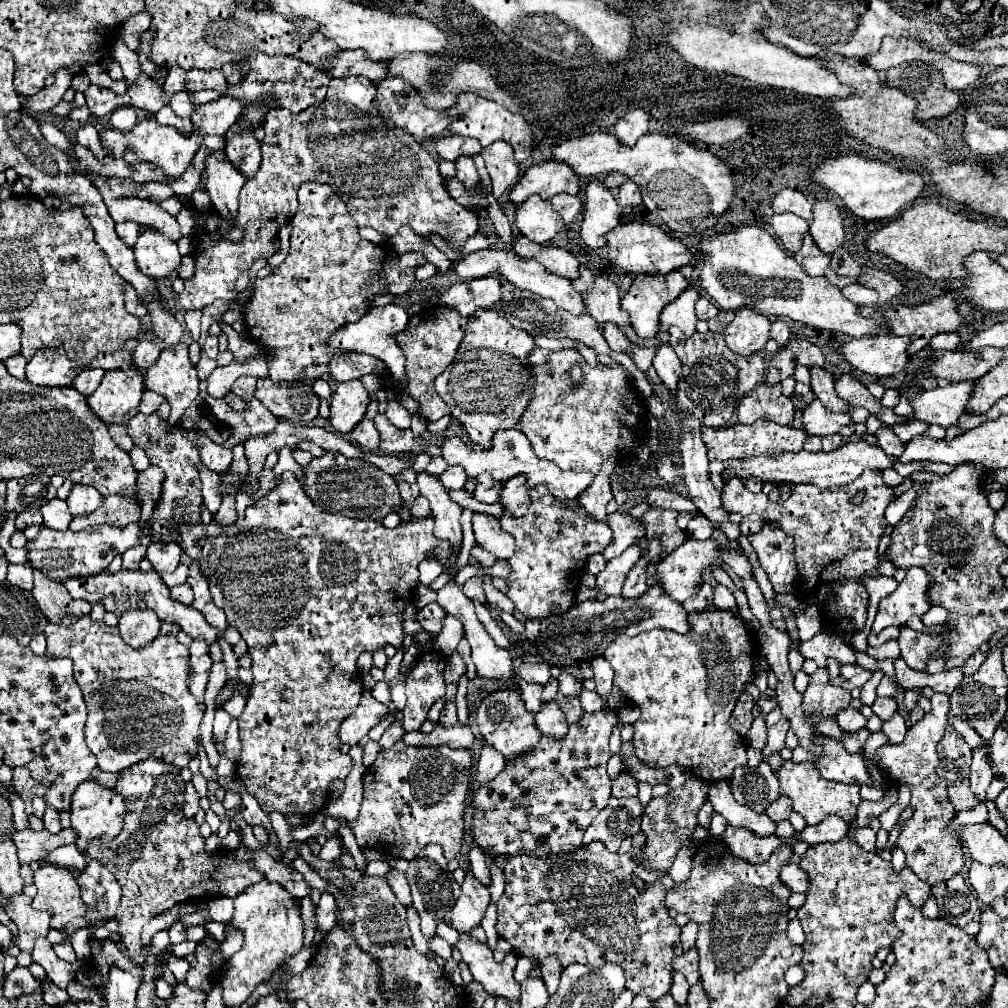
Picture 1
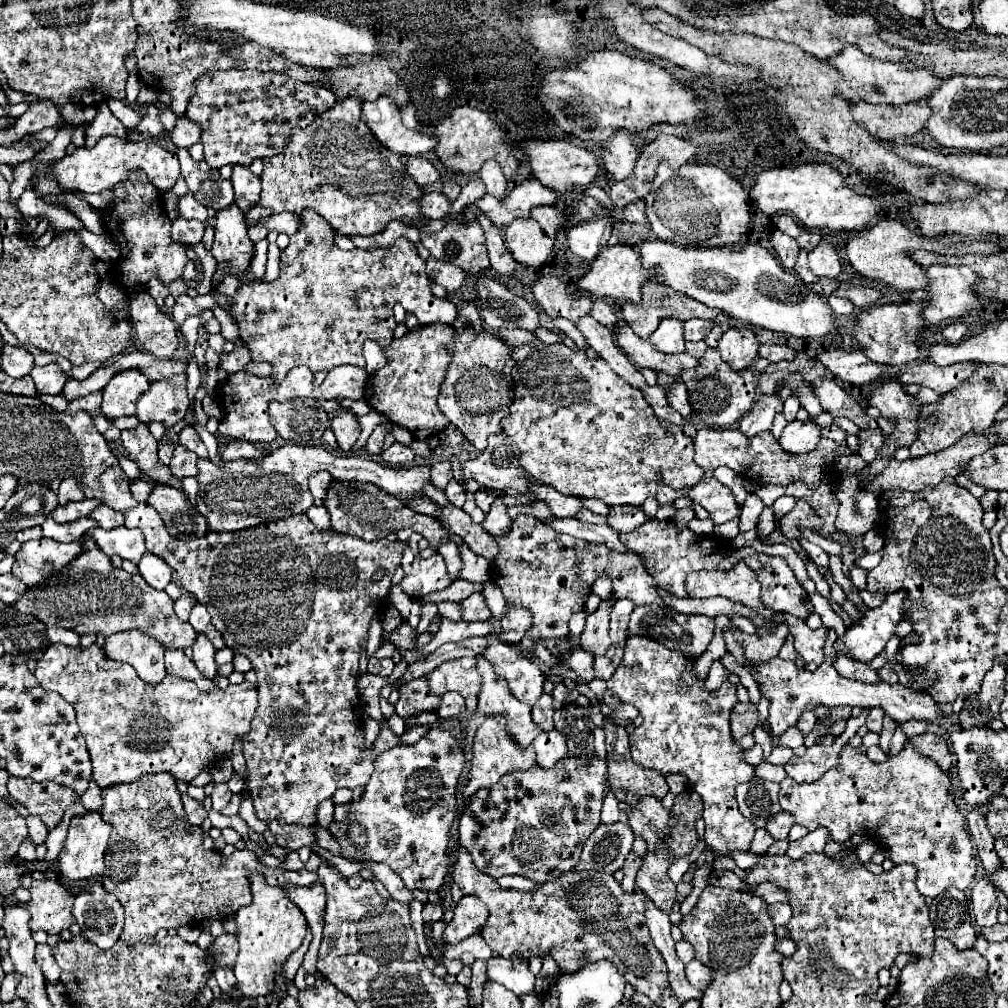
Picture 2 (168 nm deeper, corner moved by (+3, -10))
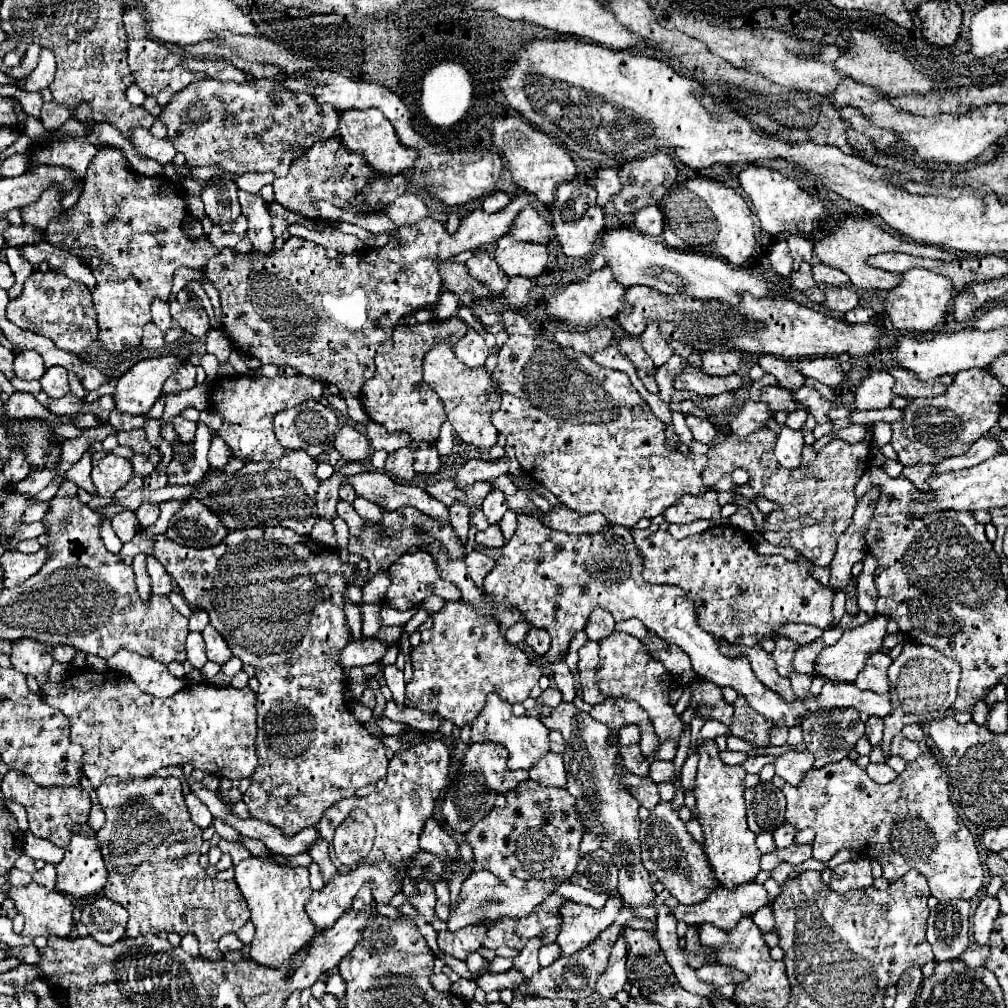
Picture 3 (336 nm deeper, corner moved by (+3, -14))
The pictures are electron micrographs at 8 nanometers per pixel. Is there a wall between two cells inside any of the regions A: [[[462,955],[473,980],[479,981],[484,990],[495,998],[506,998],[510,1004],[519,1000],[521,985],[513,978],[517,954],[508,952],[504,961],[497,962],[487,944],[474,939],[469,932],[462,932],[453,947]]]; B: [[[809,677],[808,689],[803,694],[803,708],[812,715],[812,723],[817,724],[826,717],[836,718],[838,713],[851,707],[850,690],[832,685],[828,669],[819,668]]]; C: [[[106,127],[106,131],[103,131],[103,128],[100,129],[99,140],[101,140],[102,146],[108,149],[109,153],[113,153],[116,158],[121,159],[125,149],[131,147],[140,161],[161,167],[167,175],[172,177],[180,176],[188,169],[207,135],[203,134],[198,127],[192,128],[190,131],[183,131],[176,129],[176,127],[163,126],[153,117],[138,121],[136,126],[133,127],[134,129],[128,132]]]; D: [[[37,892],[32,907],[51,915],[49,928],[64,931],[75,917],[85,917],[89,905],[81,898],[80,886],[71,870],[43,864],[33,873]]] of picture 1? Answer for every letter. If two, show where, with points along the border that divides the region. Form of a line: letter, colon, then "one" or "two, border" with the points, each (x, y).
A: one
B: one
C: one
D: one

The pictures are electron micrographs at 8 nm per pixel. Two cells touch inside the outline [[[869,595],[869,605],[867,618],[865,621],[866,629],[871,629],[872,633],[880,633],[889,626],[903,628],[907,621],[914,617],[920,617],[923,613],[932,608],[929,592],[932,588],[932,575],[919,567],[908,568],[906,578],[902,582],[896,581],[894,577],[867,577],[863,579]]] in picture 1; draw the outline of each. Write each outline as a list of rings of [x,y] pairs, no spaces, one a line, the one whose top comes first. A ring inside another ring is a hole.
[[[919,567],[908,568],[906,578],[902,582],[899,582],[895,591],[890,593],[888,597],[880,600],[871,632],[877,634],[889,626],[903,628],[903,626],[906,626],[907,621],[911,617],[914,617],[914,615],[920,617],[923,613],[927,613],[932,608],[929,598],[930,588],[932,588],[932,575],[928,571]]]
[[[879,575],[878,577],[867,577],[863,579],[863,582],[869,595],[865,627],[866,629],[871,629],[880,600],[884,599],[884,597],[888,597],[890,593],[893,593],[896,587],[898,587],[899,581],[896,581],[896,578],[894,577]]]

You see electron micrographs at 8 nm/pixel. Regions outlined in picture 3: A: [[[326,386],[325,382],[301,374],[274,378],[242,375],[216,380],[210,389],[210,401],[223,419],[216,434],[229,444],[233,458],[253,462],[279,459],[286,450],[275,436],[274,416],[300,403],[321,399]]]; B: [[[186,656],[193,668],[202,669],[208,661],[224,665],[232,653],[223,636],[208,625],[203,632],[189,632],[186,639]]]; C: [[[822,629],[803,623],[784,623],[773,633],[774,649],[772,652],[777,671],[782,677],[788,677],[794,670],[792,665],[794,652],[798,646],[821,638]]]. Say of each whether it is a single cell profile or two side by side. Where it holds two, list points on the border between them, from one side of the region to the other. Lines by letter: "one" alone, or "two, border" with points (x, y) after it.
A: one
B: two, border (201, 632), (200, 635), (204, 640), (205, 653), (208, 660)
C: two, border (774, 638), (779, 635), (786, 635), (798, 645)

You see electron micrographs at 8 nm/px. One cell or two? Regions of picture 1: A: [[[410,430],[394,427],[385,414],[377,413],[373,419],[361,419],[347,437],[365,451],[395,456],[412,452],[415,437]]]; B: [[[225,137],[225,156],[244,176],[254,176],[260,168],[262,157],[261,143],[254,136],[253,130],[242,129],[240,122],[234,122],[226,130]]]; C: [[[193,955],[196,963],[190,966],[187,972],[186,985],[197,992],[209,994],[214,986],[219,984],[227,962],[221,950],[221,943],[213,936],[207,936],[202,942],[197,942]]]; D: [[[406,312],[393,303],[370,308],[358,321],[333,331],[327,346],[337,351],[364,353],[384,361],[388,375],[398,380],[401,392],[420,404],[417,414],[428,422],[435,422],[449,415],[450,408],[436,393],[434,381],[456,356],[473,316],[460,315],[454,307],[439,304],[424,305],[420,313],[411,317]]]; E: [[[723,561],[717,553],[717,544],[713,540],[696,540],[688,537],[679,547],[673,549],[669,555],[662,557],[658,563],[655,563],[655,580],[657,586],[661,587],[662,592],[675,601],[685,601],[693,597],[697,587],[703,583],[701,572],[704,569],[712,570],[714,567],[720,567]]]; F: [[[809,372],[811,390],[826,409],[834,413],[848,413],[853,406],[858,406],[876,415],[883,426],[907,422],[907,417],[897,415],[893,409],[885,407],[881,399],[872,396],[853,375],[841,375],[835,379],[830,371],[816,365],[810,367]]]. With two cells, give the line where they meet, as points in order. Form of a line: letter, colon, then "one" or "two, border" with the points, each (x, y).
A: two, border (373, 419), (373, 425), (378, 434), (378, 450)
B: one
C: one
D: two, border (409, 317), (395, 337), (404, 358), (404, 375), (409, 393)
E: one
F: two, border (836, 379), (834, 381), (834, 390), (852, 406)

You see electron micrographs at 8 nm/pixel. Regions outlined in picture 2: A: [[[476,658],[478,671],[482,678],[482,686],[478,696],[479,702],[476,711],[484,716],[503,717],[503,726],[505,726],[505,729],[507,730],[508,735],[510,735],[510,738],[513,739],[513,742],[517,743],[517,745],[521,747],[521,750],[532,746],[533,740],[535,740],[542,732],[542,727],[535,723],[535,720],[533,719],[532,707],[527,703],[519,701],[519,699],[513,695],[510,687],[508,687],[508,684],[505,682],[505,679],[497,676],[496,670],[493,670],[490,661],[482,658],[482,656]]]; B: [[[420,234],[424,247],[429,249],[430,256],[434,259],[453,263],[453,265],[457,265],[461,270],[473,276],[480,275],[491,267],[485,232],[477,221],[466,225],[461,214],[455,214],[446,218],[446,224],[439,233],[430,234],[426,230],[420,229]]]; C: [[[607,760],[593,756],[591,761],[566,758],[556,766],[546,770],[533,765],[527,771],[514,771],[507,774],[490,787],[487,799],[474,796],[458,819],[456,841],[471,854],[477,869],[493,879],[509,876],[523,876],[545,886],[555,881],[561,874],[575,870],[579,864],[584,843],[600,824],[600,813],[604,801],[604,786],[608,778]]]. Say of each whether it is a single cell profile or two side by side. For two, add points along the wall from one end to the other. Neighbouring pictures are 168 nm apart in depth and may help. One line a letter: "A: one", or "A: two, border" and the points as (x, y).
A: one
B: one
C: one

